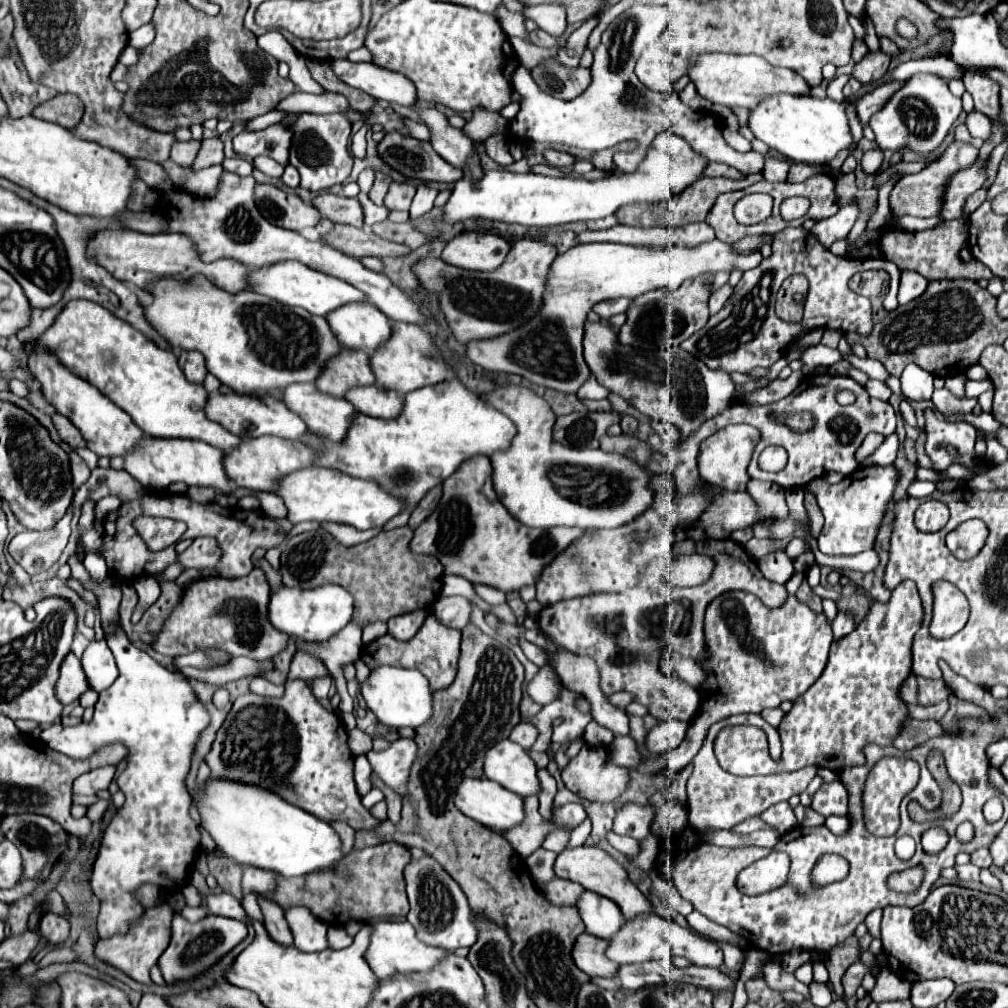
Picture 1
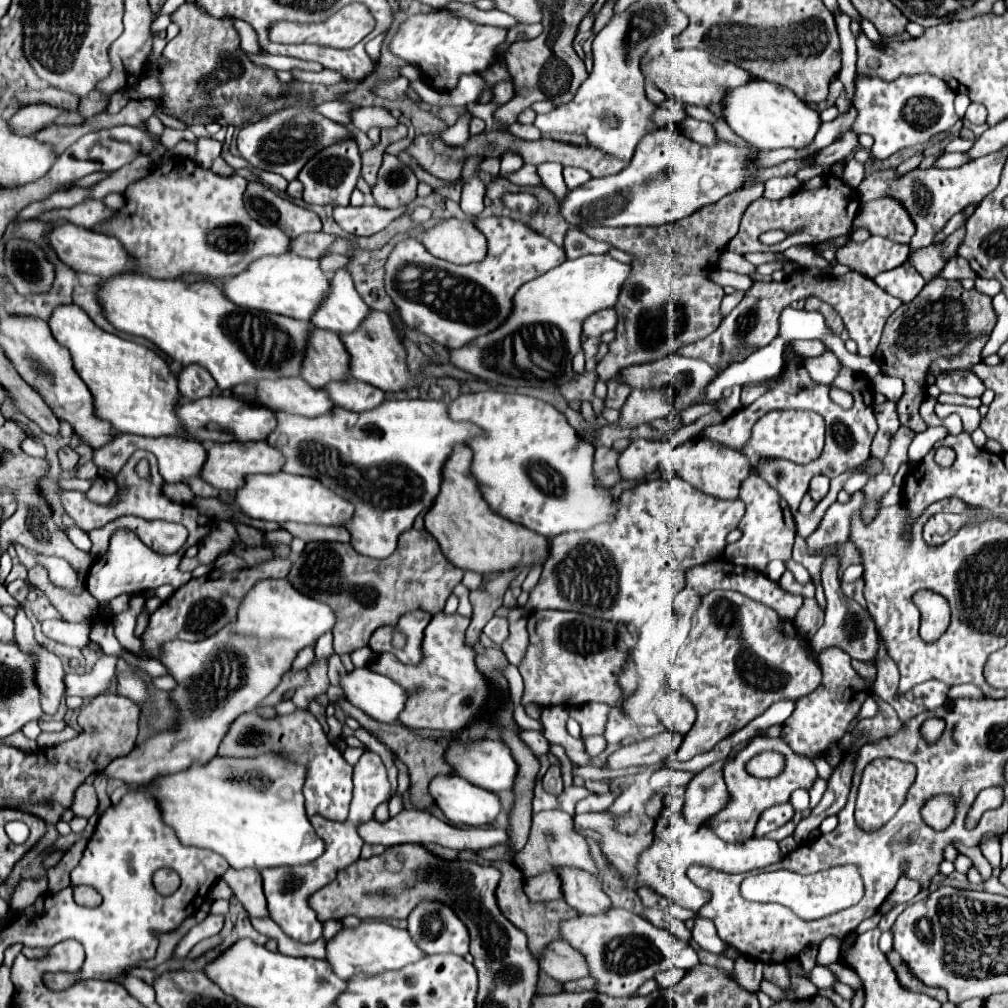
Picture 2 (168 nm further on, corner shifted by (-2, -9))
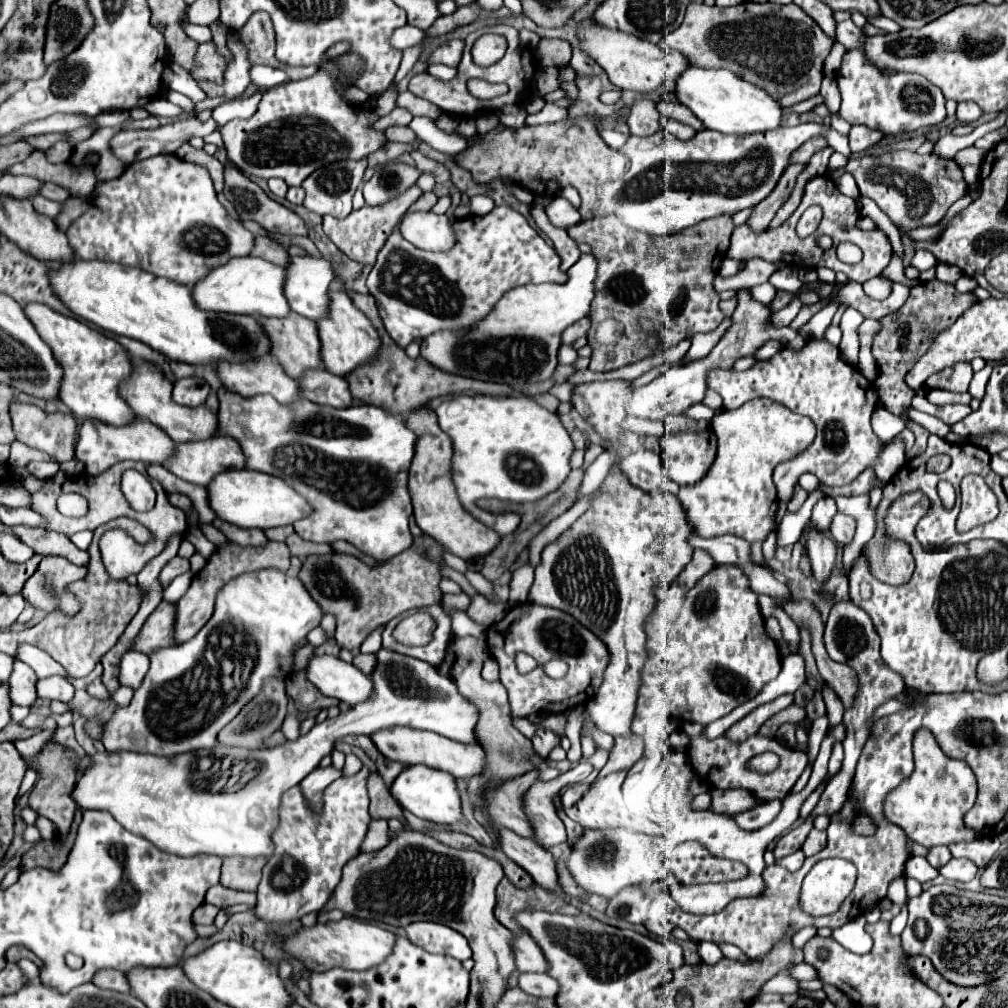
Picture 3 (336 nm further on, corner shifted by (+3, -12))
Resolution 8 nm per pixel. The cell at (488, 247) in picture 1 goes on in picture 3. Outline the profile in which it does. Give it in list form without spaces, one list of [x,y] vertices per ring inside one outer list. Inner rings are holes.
[[[432,211],[406,213],[400,221],[400,233],[406,241],[424,251],[448,251],[454,243],[452,221]]]

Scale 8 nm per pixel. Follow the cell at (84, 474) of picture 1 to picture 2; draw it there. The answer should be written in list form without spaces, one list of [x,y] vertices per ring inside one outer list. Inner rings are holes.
[[[61,448],[59,450],[59,460],[61,460],[61,468],[63,470],[75,470],[77,468],[77,452],[71,450],[71,448]]]

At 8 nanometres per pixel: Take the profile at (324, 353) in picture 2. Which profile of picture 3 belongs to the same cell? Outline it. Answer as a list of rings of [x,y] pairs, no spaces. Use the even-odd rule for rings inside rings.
[[[290,311],[284,319],[260,319],[260,323],[264,323],[264,331],[268,331],[268,339],[272,339],[272,357],[284,367],[286,375],[298,381],[306,369],[322,367],[318,329],[312,319],[304,319]]]

